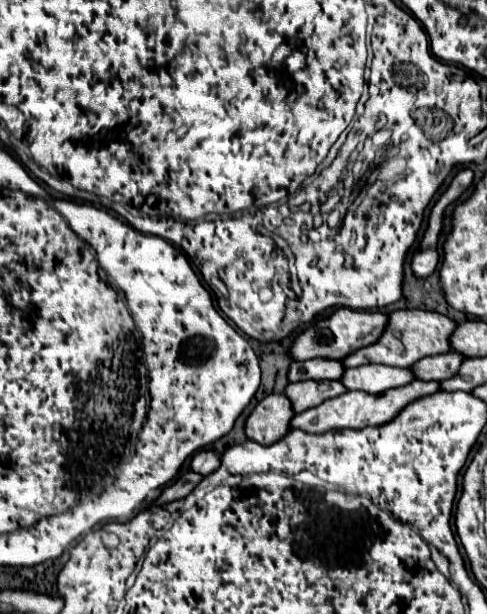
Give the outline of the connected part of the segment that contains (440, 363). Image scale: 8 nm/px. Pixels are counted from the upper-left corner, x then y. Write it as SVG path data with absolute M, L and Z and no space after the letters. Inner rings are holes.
M448 351L442 355L432 355L420 359L416 365L412 365L416 379L422 381L444 381L448 377L454 377L466 357L456 351Z

